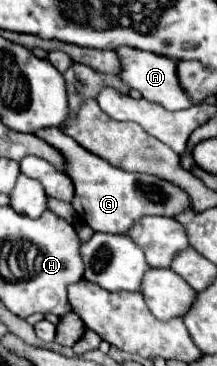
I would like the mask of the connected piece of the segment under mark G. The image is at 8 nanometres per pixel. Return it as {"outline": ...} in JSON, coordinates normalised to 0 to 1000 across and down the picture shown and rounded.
{"outline":[[[189,352],[161,363],[226,396],[300,423],[300,473],[346,505],[346,538],[327,549],[364,598],[392,604],[429,631],[456,637],[576,637],[668,587],[760,587],[806,593],[880,566],[880,538],[834,511],[668,473],[594,473],[502,451],[484,434],[410,418],[281,352]]]}

